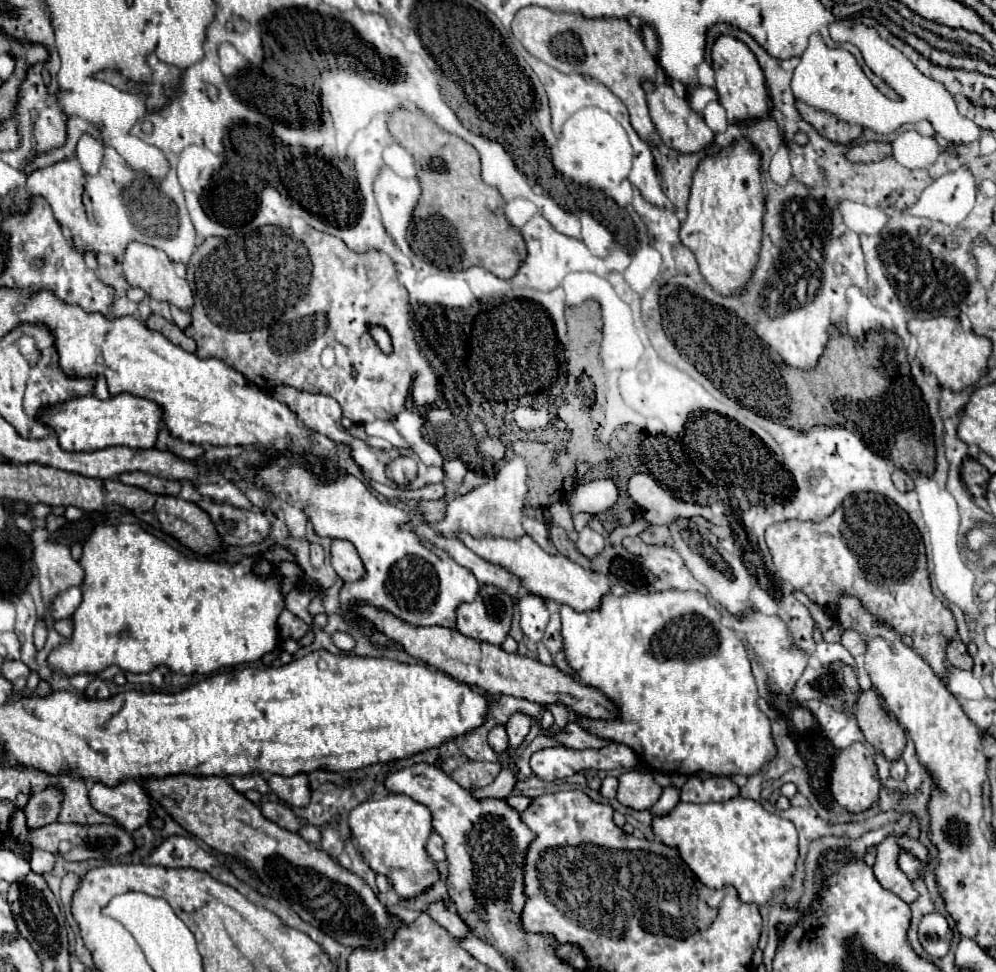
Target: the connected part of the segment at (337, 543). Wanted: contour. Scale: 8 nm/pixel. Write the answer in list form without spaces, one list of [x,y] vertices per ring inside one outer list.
[[[332,539],[330,553],[332,553],[332,567],[342,577],[342,581],[356,581],[364,575],[364,565],[350,541]]]

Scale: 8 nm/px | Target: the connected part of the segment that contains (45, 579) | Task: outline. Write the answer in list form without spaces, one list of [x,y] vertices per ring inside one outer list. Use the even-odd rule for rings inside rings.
[[[36,526],[30,538],[34,545],[34,563],[38,569],[42,599],[48,609],[46,613],[50,613],[48,603],[68,587],[80,585],[84,571],[78,561],[72,559],[70,547],[50,541],[48,533],[40,533],[42,529]]]

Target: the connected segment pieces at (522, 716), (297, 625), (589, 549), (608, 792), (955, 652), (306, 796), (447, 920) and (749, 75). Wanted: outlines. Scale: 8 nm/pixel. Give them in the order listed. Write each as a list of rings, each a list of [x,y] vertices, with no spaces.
[[[518,711],[518,713],[514,713],[514,715],[510,717],[510,721],[506,723],[506,731],[508,731],[508,739],[510,739],[508,751],[516,751],[516,749],[518,749],[518,745],[520,745],[520,743],[524,741],[524,737],[528,735],[530,727],[532,727],[532,717],[530,717],[530,715]]]
[[[282,611],[280,619],[278,619],[278,631],[283,639],[299,640],[306,631],[310,629],[310,625],[306,625],[302,619],[290,615],[290,611]]]
[[[584,527],[584,529],[580,531],[580,535],[578,535],[576,545],[578,545],[578,549],[580,549],[582,555],[586,555],[586,557],[596,557],[596,555],[602,551],[602,547],[604,547],[604,537],[602,537],[600,533],[592,531],[590,527]]]
[[[606,777],[606,779],[602,781],[600,793],[602,793],[602,797],[612,799],[616,796],[616,789],[618,789],[618,779],[616,779],[616,777]]]
[[[954,637],[954,639],[948,641],[948,645],[946,645],[946,657],[948,657],[948,661],[950,661],[952,665],[956,665],[956,667],[972,669],[972,657],[968,655],[966,645],[964,645],[958,637]]]
[[[270,775],[268,785],[272,791],[286,801],[292,807],[306,807],[310,803],[310,781],[308,775],[294,775],[294,777],[282,777],[282,775]]]
[[[440,899],[440,901],[428,903],[426,913],[428,913],[434,921],[438,921],[450,935],[454,935],[454,937],[464,937],[464,935],[468,935],[464,921],[452,911],[452,907],[450,907],[446,901]]]
[[[718,35],[712,45],[712,69],[716,73],[716,91],[720,105],[726,109],[728,121],[736,123],[742,119],[766,117],[768,115],[768,89],[764,83],[764,73],[750,49],[736,37]]]

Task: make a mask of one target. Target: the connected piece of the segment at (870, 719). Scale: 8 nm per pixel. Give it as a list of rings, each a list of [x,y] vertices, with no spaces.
[[[876,689],[862,691],[858,697],[856,721],[872,747],[882,751],[888,761],[894,761],[902,755],[902,749],[906,745],[906,731],[882,705]]]

